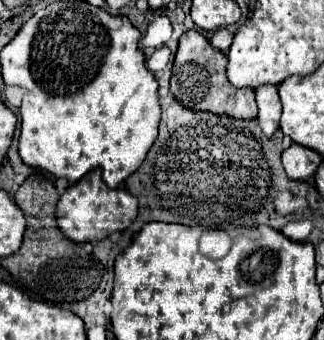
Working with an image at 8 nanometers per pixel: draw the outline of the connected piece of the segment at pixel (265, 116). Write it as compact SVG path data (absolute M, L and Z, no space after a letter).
M260 85L256 89L256 103L258 103L258 123L262 131L272 137L272 133L278 129L282 105L278 97L278 89L274 85Z

